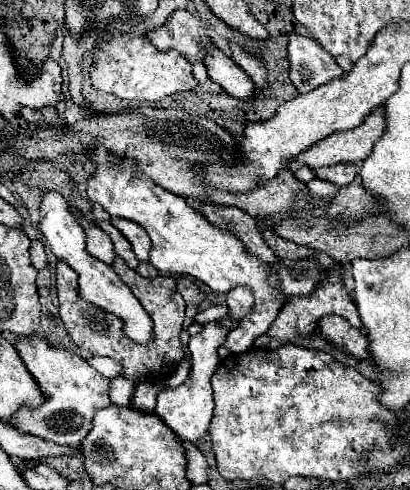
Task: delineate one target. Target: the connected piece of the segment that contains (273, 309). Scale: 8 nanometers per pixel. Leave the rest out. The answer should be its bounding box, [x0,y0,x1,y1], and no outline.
[86,147,326,353]

